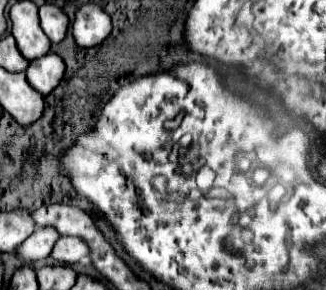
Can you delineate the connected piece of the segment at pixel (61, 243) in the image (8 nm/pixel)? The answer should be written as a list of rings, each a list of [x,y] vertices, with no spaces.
[[[60,237],[54,243],[50,257],[60,265],[74,265],[88,255],[88,247],[78,237]]]

